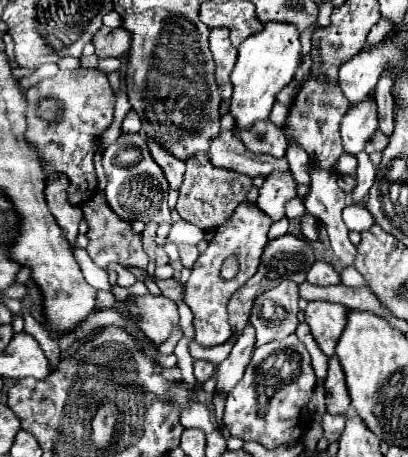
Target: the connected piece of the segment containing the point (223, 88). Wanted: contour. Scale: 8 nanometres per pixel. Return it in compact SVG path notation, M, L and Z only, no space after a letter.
M228 29L210 31L210 49L216 61L216 83L218 83L222 99L232 97L230 73L232 73L232 65L236 63L236 47L230 43L228 33L230 33Z

